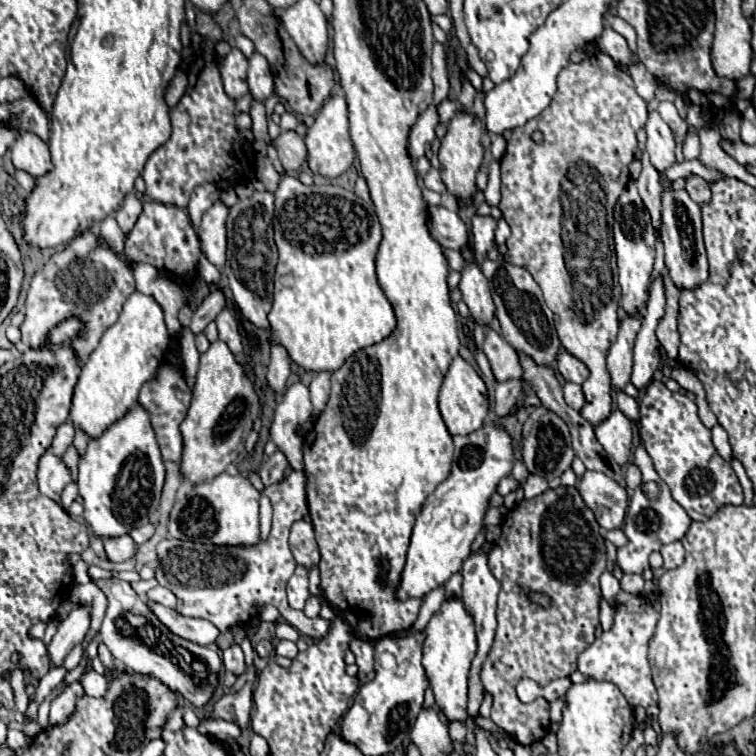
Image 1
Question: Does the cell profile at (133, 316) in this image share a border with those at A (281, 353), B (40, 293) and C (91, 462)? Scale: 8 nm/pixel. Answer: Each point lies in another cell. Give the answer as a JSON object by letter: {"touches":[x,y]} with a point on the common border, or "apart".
{"A":"apart","B":{"touches":[110,325]},"C":{"touches":[114,421]}}

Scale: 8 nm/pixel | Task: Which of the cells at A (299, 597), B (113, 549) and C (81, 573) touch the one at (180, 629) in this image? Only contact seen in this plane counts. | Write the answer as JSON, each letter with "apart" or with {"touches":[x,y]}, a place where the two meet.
{"A":"apart","B":"apart","C":"apart"}

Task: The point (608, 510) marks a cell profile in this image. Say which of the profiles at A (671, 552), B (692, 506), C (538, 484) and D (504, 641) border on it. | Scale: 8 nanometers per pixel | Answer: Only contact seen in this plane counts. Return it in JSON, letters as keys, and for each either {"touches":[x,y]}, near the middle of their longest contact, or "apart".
{"A":"apart","B":"apart","C":"apart","D":{"touches":[589,508]}}

